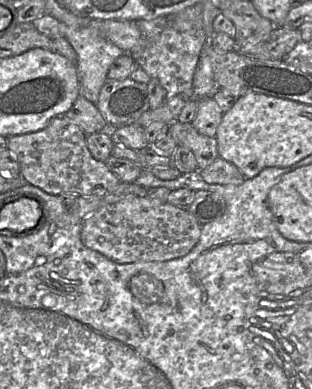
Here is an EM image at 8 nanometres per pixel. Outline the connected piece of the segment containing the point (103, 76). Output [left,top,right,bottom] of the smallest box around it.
[60,23,125,104]

